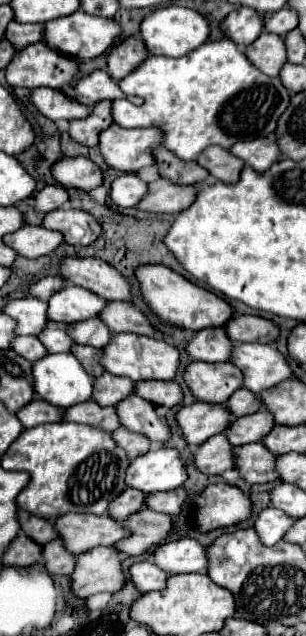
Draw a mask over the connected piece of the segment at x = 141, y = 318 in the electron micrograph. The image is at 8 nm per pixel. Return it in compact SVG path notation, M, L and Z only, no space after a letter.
M109 302L107 312L99 316L111 332L131 332L131 334L147 334L151 338L165 338L151 322L149 318L131 302Z

